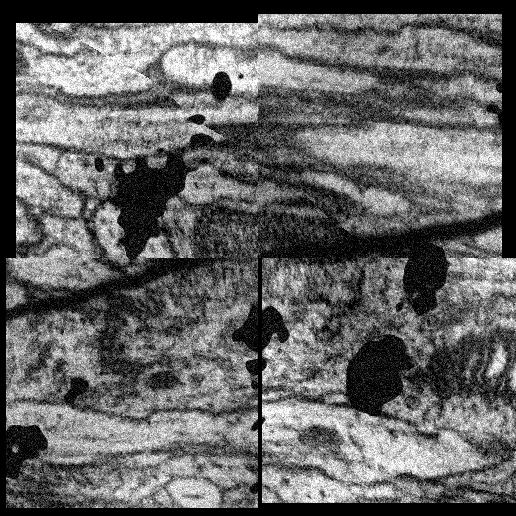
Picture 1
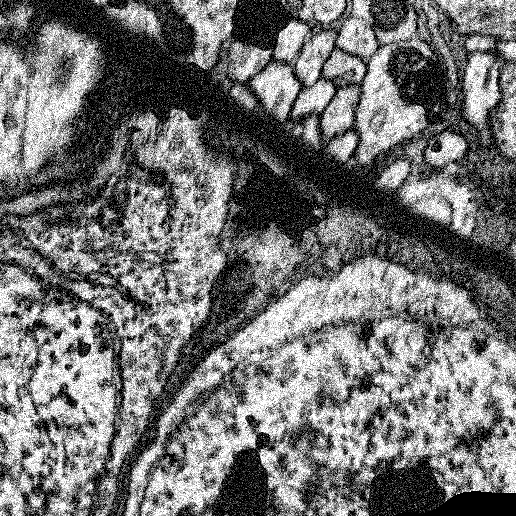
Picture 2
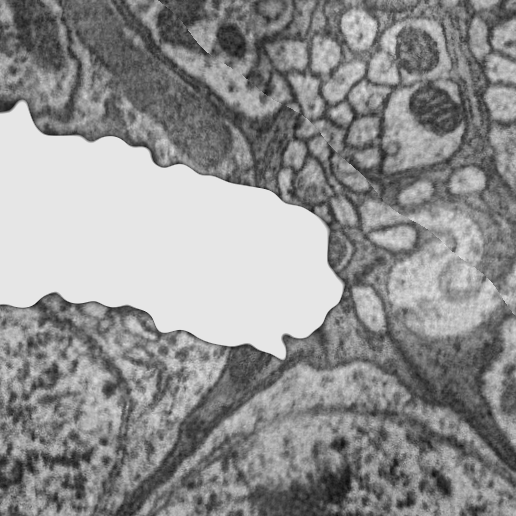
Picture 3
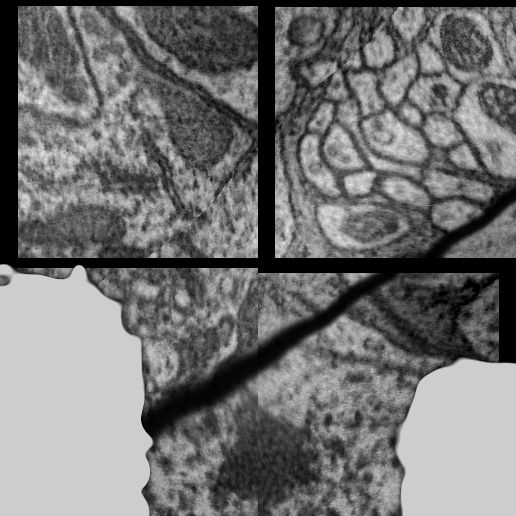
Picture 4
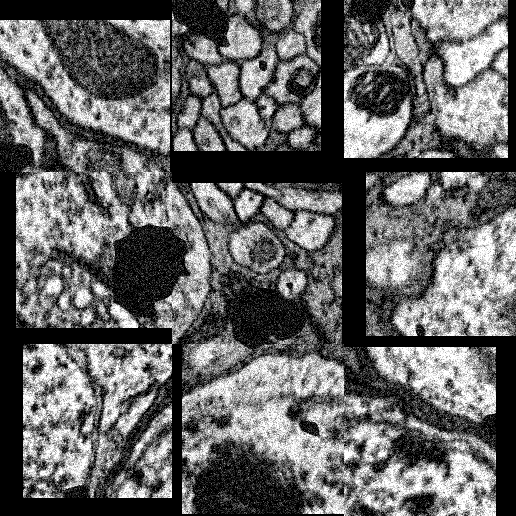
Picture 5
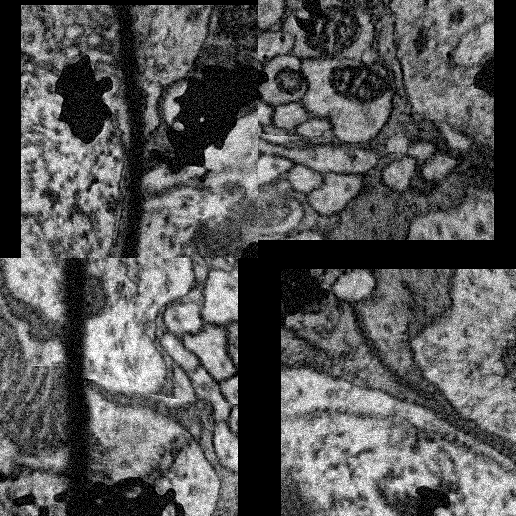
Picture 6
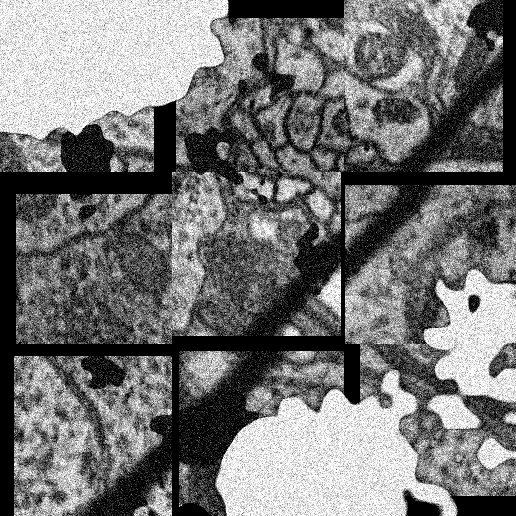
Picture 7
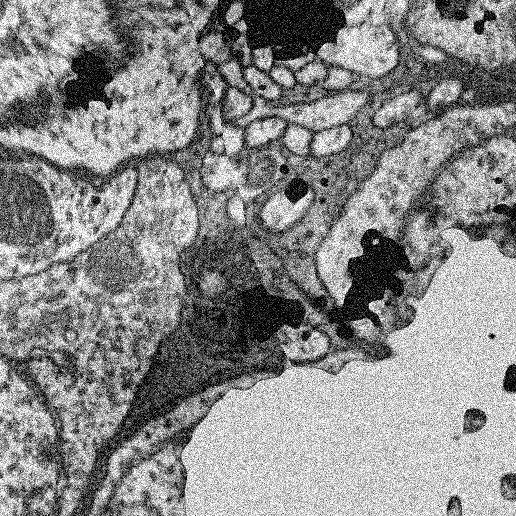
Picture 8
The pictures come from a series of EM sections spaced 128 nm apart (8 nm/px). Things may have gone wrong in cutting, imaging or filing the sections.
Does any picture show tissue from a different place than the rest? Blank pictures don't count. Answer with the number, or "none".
1

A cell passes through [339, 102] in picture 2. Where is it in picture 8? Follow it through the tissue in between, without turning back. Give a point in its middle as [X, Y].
[313, 75]

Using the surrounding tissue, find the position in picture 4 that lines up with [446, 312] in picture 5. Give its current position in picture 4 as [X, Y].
[493, 299]

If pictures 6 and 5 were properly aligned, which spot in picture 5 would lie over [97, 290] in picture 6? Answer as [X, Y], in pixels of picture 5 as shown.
[137, 63]

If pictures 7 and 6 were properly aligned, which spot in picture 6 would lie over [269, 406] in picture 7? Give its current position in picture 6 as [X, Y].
[313, 439]

